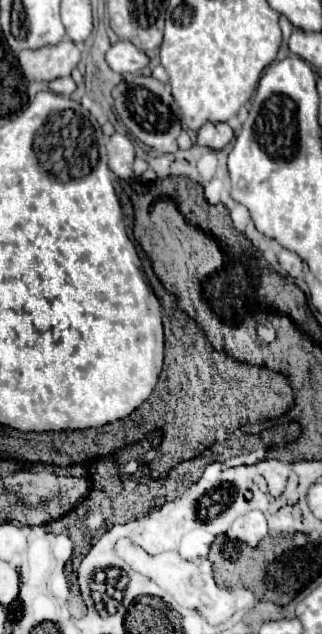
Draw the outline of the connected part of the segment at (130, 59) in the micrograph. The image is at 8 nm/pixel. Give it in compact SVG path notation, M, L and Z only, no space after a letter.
M120 40L108 50L106 62L118 74L134 74L144 70L150 64L150 58L136 44L128 40Z

